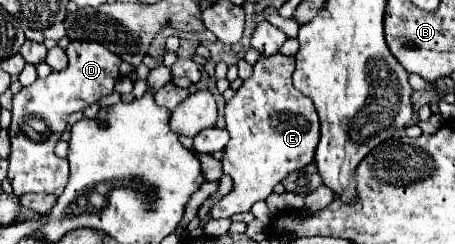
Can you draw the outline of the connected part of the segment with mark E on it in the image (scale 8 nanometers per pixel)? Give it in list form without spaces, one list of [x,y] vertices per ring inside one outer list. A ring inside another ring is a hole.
[[[273,55],[273,57],[259,57],[255,71],[249,79],[243,81],[243,85],[235,91],[233,99],[225,107],[225,123],[229,131],[229,143],[225,147],[225,157],[221,159],[223,171],[231,175],[233,179],[233,191],[225,195],[213,209],[211,217],[231,217],[235,213],[245,213],[253,207],[257,201],[265,201],[277,183],[281,183],[289,173],[303,169],[305,165],[313,163],[315,157],[315,145],[319,143],[319,117],[315,113],[313,101],[309,97],[303,97],[303,93],[293,89],[291,75],[295,71],[295,59],[291,55]]]

